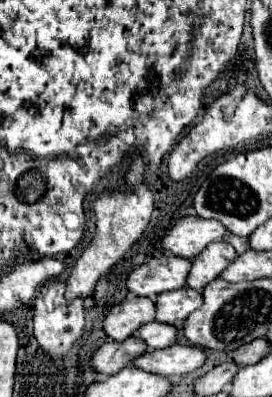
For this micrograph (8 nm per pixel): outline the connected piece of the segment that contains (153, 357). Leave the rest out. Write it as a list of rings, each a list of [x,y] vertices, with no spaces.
[[[175,343],[167,349],[145,351],[141,357],[137,357],[133,361],[133,365],[147,373],[171,377],[171,375],[187,375],[187,373],[199,369],[205,363],[205,359],[207,357],[205,357],[203,349],[199,349],[195,345]]]

